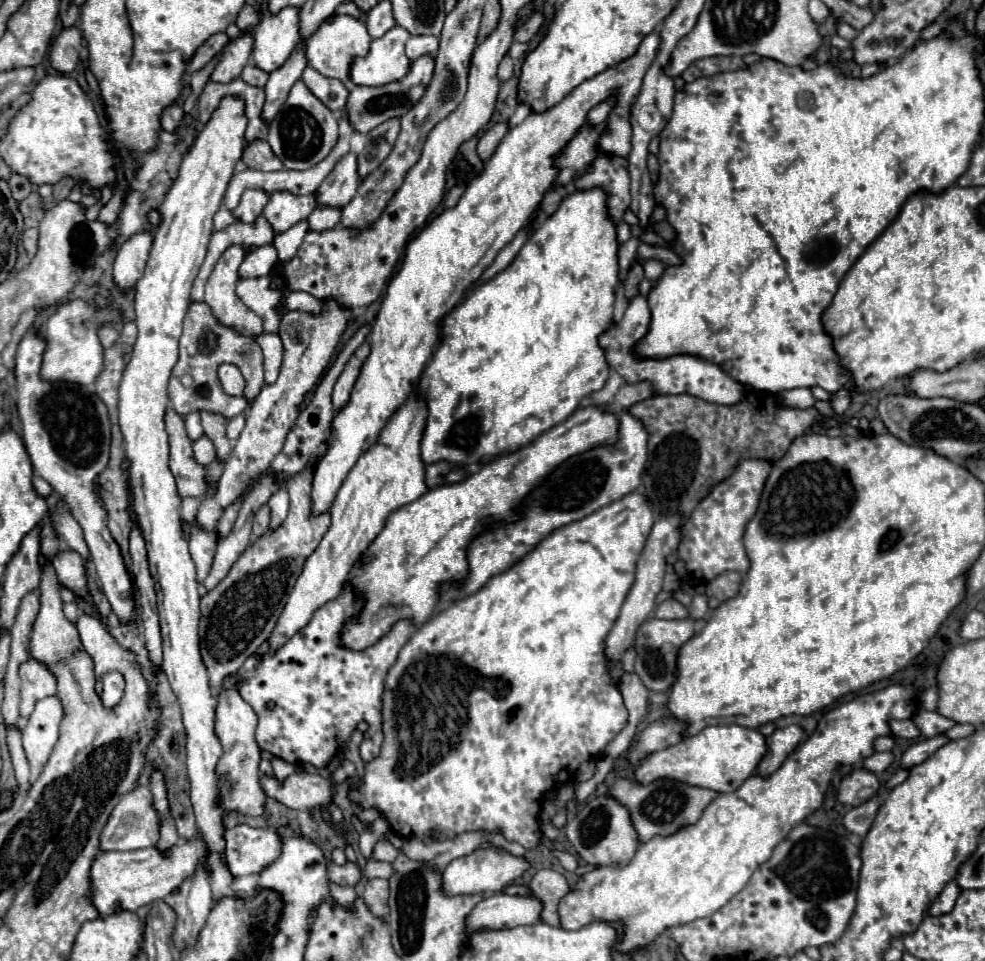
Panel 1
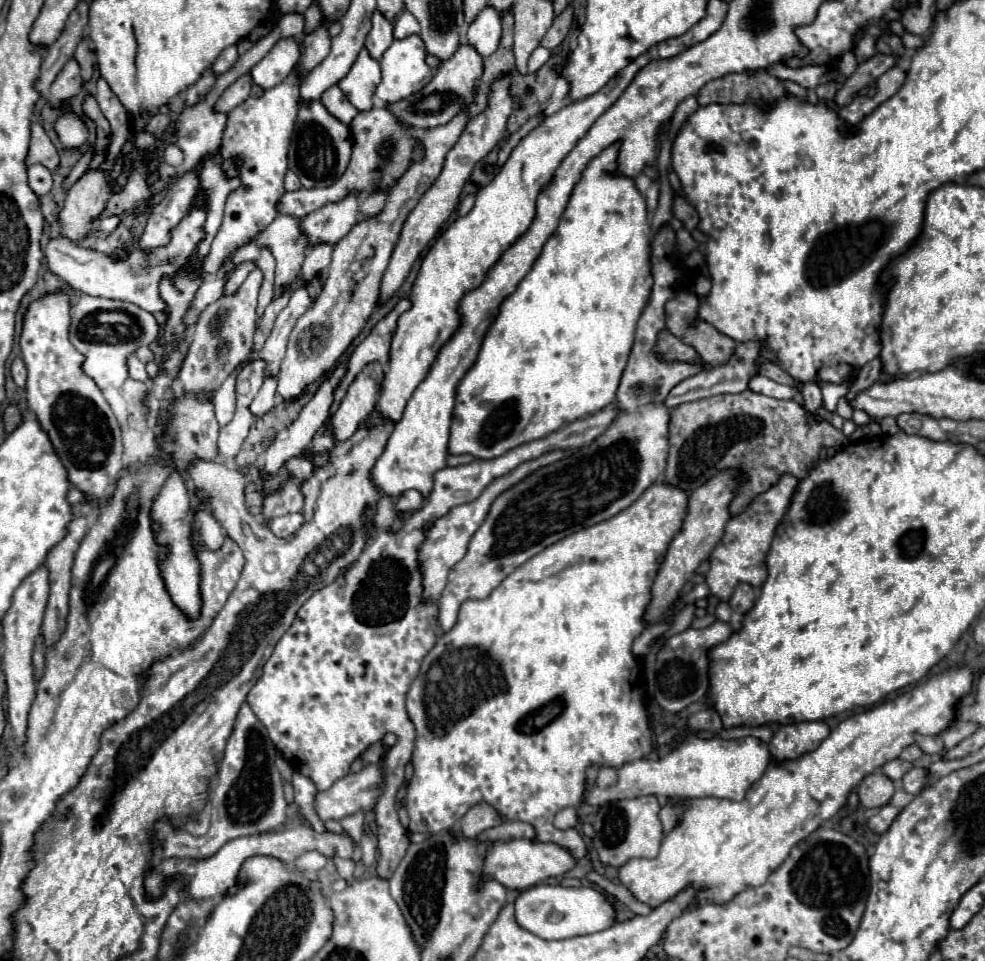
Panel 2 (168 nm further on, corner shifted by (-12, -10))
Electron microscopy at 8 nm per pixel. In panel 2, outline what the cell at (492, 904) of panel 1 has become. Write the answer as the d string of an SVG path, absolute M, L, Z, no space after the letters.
M541 883L541 885L529 887L519 893L519 897L515 901L515 919L523 929L531 931L533 935L537 935L541 939L567 939L567 937L597 933L597 931L611 927L615 923L615 907L607 901L605 893L601 893L595 887L593 889L591 887L563 887L563 885Z

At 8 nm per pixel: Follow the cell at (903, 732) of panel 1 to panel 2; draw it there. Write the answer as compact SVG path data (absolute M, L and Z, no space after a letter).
M915 735L915 743L923 749L923 753L927 755L935 755L935 753L943 753L943 739L941 737L933 737L933 735Z

